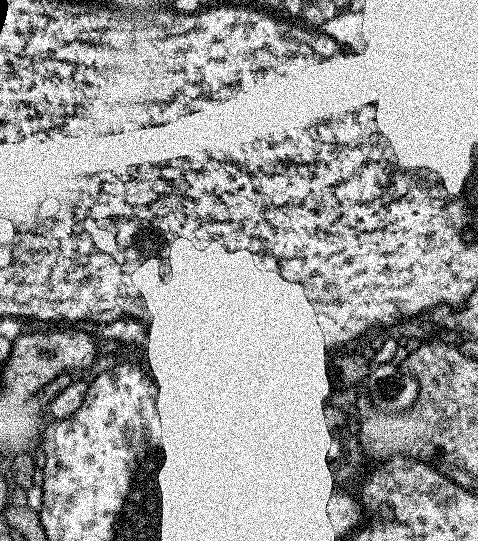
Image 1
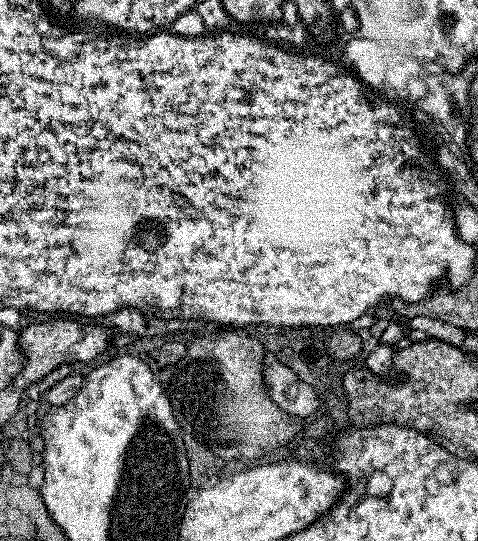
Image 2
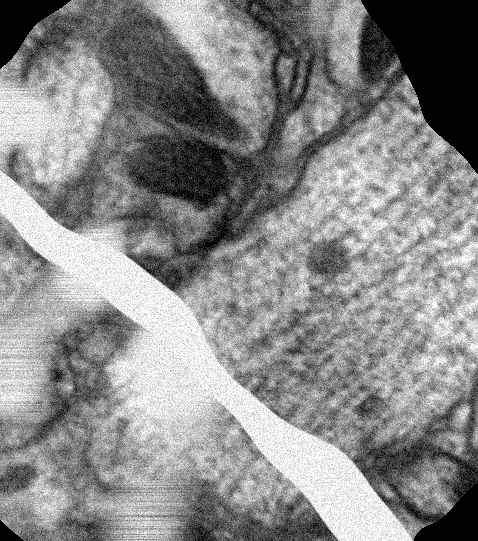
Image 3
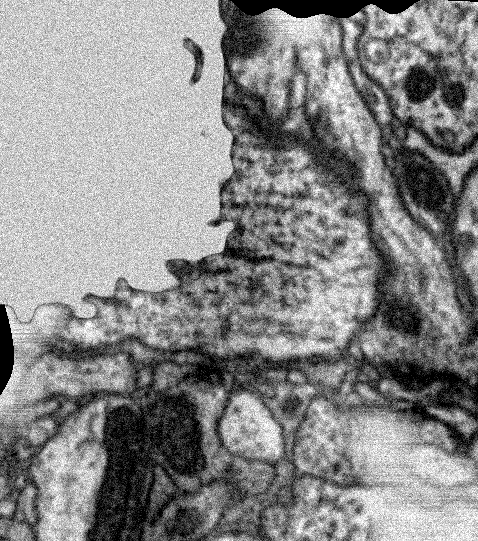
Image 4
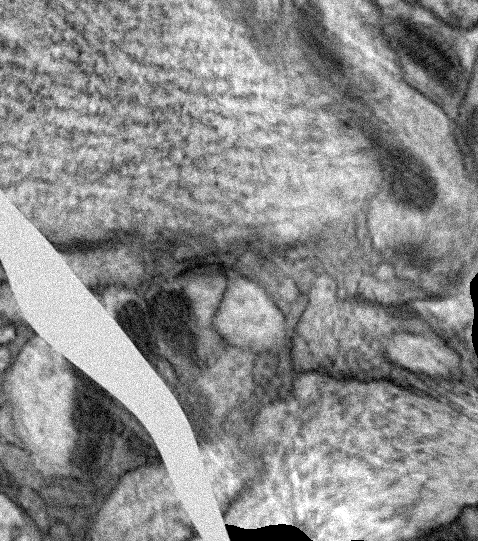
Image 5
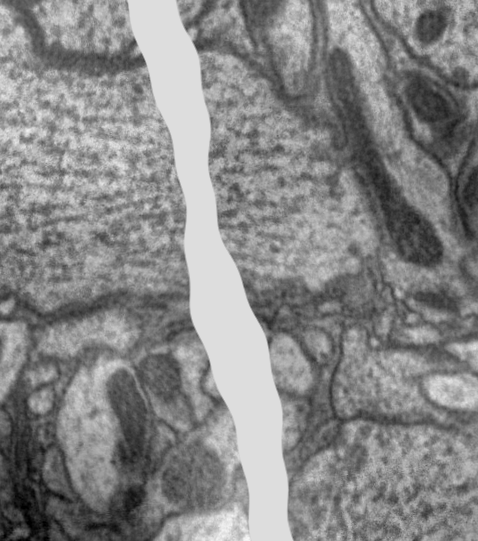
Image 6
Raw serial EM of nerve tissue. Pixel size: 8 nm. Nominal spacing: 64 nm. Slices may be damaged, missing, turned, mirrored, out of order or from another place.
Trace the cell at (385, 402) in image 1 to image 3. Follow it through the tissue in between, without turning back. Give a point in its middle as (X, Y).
(63, 367)

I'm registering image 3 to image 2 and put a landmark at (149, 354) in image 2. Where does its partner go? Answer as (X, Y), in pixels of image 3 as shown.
(248, 164)

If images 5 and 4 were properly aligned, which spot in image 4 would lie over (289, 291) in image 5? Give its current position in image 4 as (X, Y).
(283, 403)

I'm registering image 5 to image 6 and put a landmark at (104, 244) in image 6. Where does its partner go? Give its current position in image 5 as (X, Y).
(117, 177)

